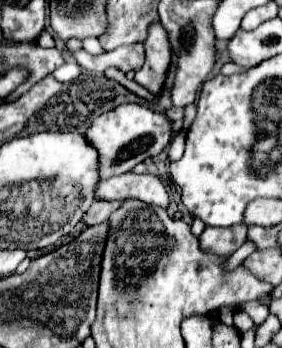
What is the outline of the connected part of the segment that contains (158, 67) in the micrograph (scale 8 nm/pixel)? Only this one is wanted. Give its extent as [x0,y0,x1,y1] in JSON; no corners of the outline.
[134,23,172,95]

